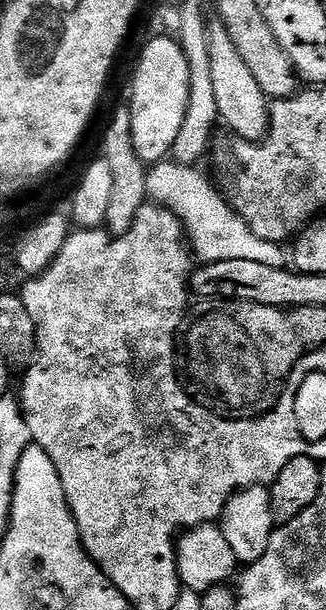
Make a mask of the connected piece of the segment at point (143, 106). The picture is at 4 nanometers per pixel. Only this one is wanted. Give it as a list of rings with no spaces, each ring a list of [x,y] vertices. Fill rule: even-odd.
[[[161,34],[142,48],[138,69],[134,72],[134,89],[130,92],[132,140],[138,157],[147,166],[161,164],[171,155],[173,143],[184,123],[189,100],[189,68],[184,50],[173,35]]]

